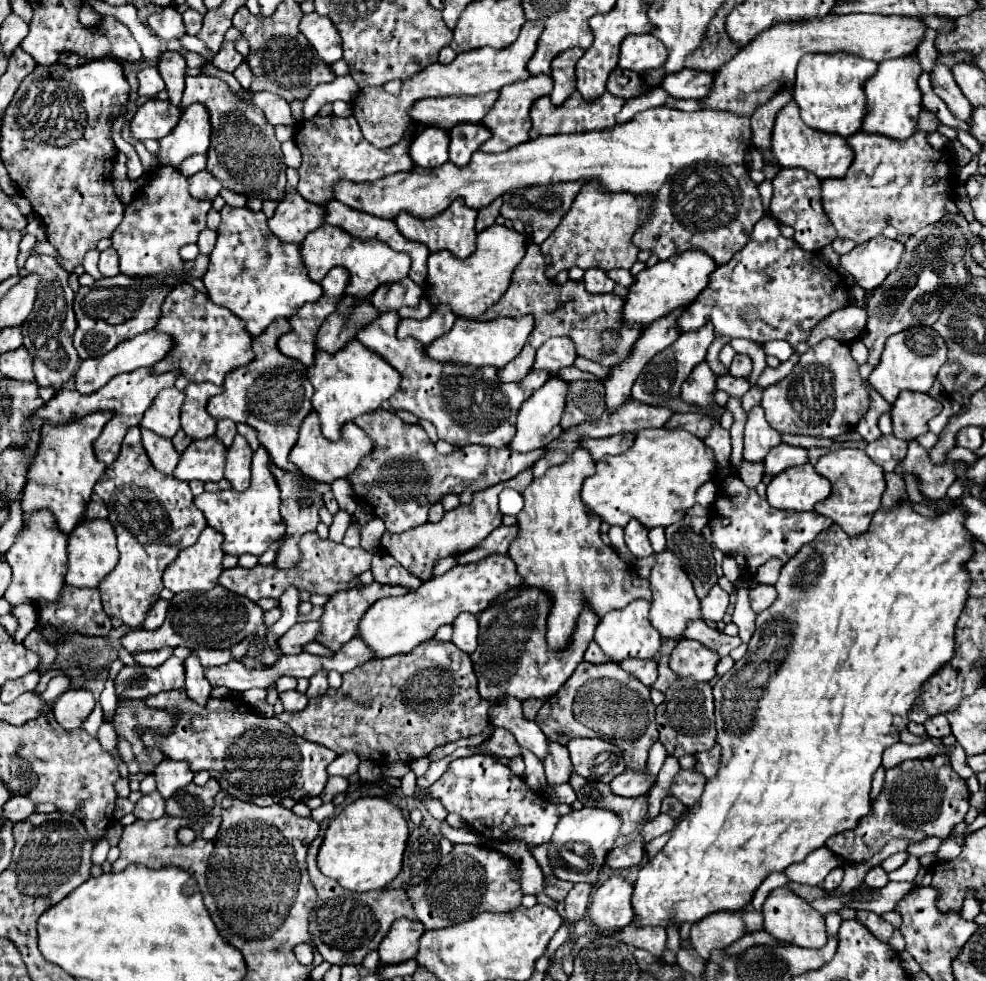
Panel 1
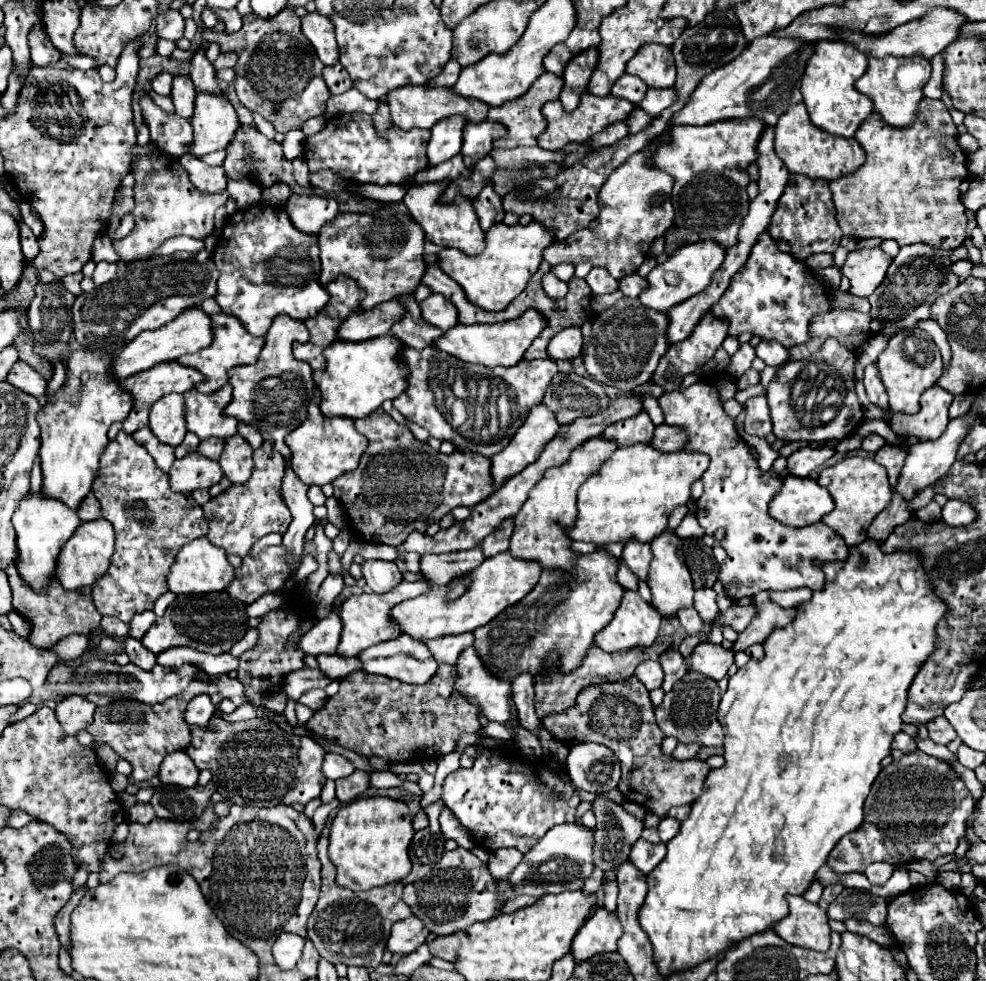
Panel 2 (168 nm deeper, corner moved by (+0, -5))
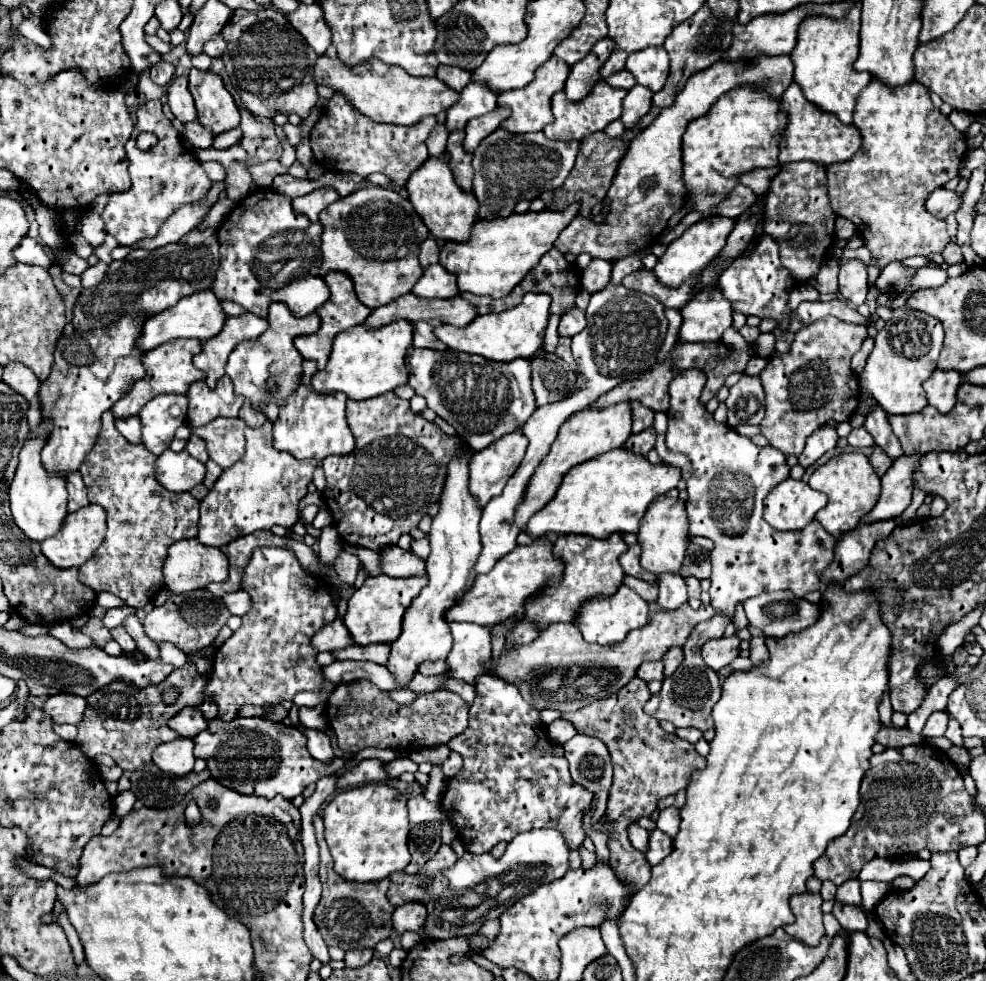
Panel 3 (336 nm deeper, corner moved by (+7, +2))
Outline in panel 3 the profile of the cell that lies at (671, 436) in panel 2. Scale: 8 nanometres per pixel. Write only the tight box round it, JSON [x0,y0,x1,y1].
[624,428,656,456]

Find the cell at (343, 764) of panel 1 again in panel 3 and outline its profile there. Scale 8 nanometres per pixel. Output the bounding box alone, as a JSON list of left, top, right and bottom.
[304,730,336,764]

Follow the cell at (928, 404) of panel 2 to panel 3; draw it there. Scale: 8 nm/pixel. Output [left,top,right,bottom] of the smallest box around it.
[924,370,960,414]

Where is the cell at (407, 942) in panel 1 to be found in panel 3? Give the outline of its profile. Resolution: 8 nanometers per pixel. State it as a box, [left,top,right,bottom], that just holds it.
[392,902,426,934]

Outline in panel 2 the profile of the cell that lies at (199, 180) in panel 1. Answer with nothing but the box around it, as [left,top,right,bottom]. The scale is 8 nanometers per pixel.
[181,155,227,193]

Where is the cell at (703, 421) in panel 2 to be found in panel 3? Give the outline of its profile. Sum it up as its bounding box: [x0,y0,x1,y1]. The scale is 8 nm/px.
[666,370,836,618]

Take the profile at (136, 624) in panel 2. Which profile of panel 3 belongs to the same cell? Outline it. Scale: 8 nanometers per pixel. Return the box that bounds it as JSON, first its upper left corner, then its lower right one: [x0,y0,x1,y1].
[102,606,136,628]

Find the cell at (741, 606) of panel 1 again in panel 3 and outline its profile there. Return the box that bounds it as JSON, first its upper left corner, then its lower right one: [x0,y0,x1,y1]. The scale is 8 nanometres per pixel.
[750,636,768,664]

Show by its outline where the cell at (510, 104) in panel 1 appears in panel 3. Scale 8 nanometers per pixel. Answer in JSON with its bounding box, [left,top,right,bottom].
[498,58,570,134]

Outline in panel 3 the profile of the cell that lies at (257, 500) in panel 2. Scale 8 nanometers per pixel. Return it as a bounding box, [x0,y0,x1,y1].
[198,422,314,548]

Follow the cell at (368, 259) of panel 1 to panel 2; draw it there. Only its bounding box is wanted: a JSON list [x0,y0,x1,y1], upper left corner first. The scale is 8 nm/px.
[319,205,425,309]

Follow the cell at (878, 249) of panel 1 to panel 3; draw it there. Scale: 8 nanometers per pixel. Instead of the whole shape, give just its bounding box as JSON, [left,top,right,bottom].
[838,258,868,306]

